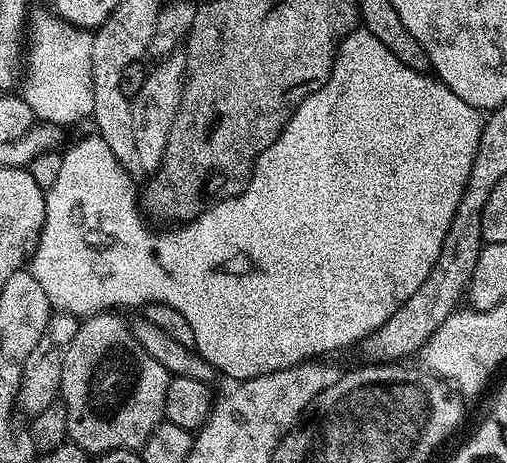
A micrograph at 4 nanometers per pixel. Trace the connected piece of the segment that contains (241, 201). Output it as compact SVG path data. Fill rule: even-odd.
M348 35L343 42L337 46L337 56L333 62L333 68L329 74L329 79L315 93L311 93L311 97L307 97L307 101L303 101L303 105L299 105L297 112L291 117L291 121L283 129L283 133L277 138L274 143L267 148L264 153L259 156L257 162L253 164L253 176L249 179L247 189L241 195L237 195L234 199L224 199L222 203L217 203L214 207L208 207L206 211L197 219L193 219L190 223L177 225L172 228L173 235L169 231L152 231L147 224L141 220L143 216L142 208L139 206L139 187L133 184L133 179L128 175L126 164L121 163L115 157L115 153L111 153L111 148L108 147L107 141L103 141L100 135L90 133L86 139L81 139L78 143L73 143L69 148L64 148L61 160L63 166L59 168L59 174L55 185L51 185L51 189L45 192L45 229L37 242L37 250L31 259L31 270L35 281L39 281L39 286L43 288L43 293L47 293L49 298L50 308L54 312L63 315L75 315L78 317L88 317L110 309L121 309L117 307L137 307L144 308L147 303L162 303L163 305L171 305L171 309L176 309L178 313L183 313L183 317L187 317L191 329L195 332L195 350L209 364L212 365L214 372L226 375L227 378L233 379L229 381L240 381L242 379L250 379L251 377L259 377L266 375L272 371L282 371L288 367L296 367L298 363L316 360L324 351L341 351L344 347L349 347L352 343L360 344L366 338L368 332L379 329L386 321L391 318L396 311L410 299L414 293L423 285L423 281L427 281L427 277L431 273L431 269L439 261L439 253L443 249L443 237L447 237L447 229L451 229L451 217L455 217L455 209L459 209L459 201L463 197L463 191L467 185L467 181L471 177L471 167L475 161L475 153L479 149L479 137L481 136L481 125L483 122L482 112L476 107L467 107L462 104L459 97L455 97L455 93L451 93L451 89L447 89L440 79L432 74L416 71L407 65L403 65L403 61L399 61L399 57L395 57L395 53L391 53L387 49L387 45L381 47L353 47L353 38ZM469 119L469 139L453 139L453 131L457 131L461 127L461 121Z

